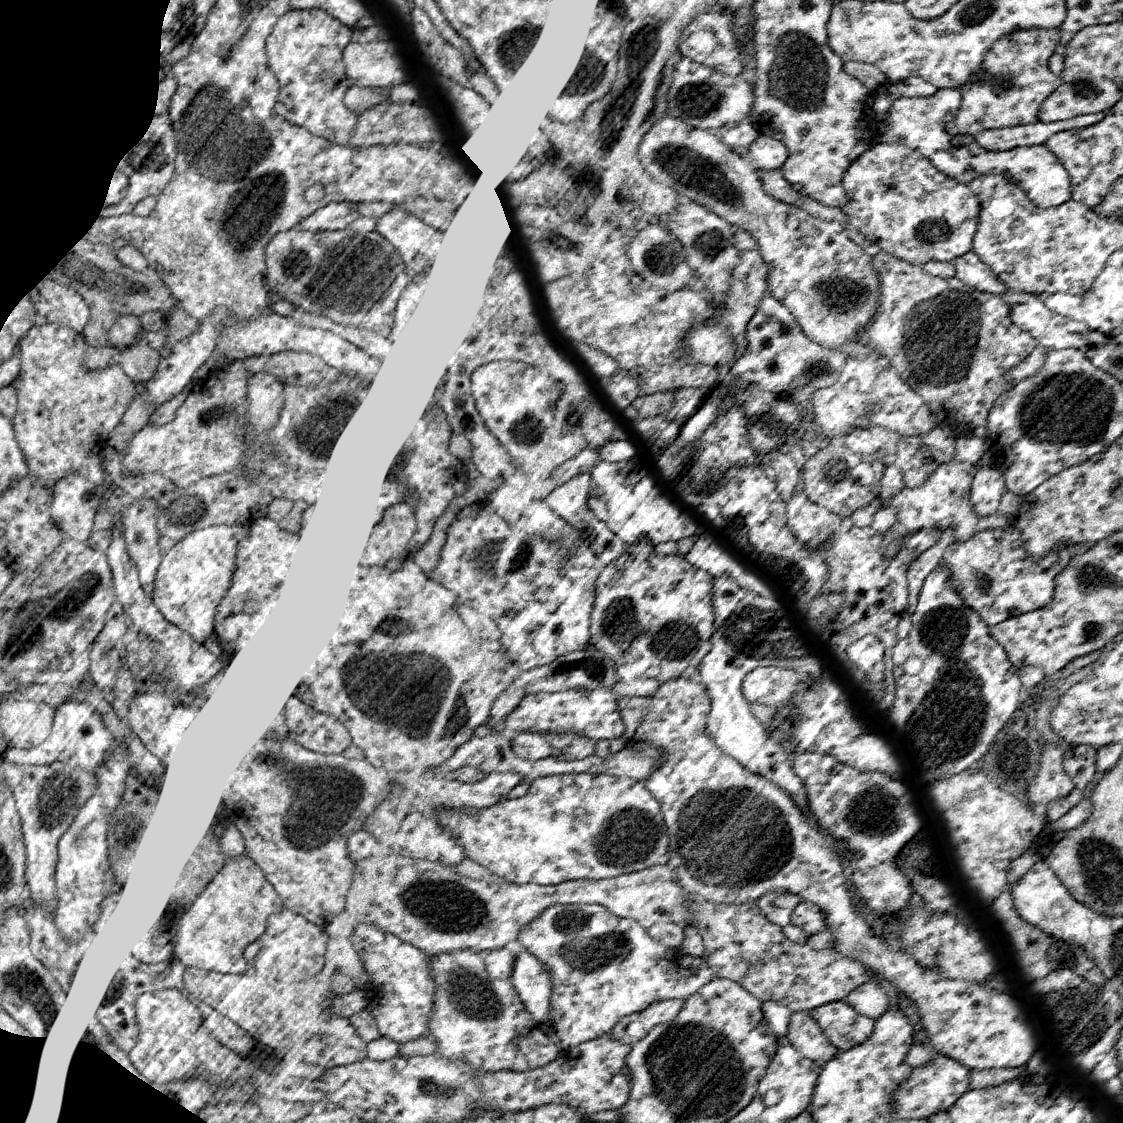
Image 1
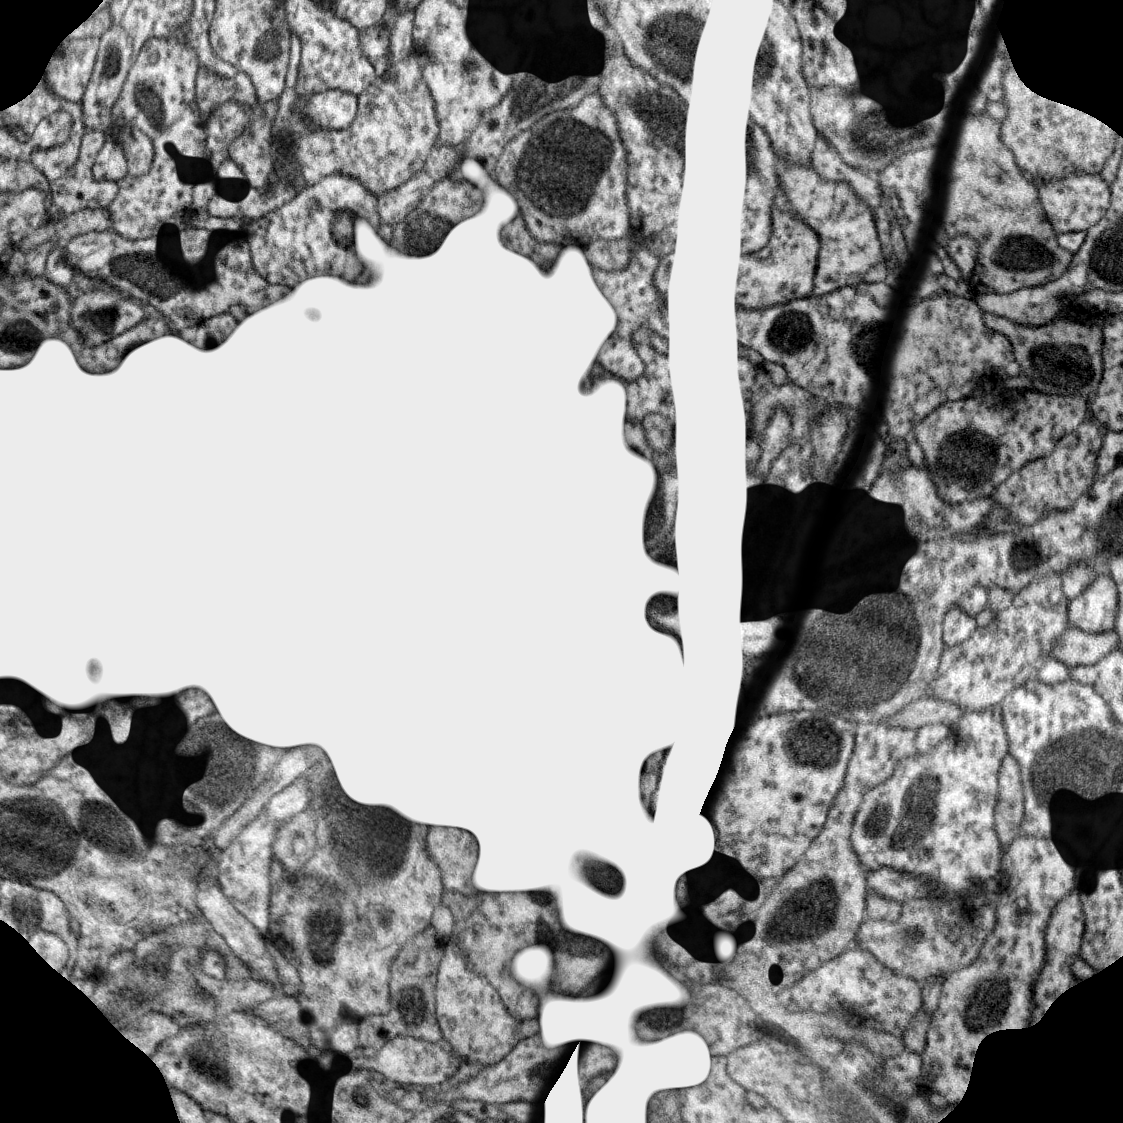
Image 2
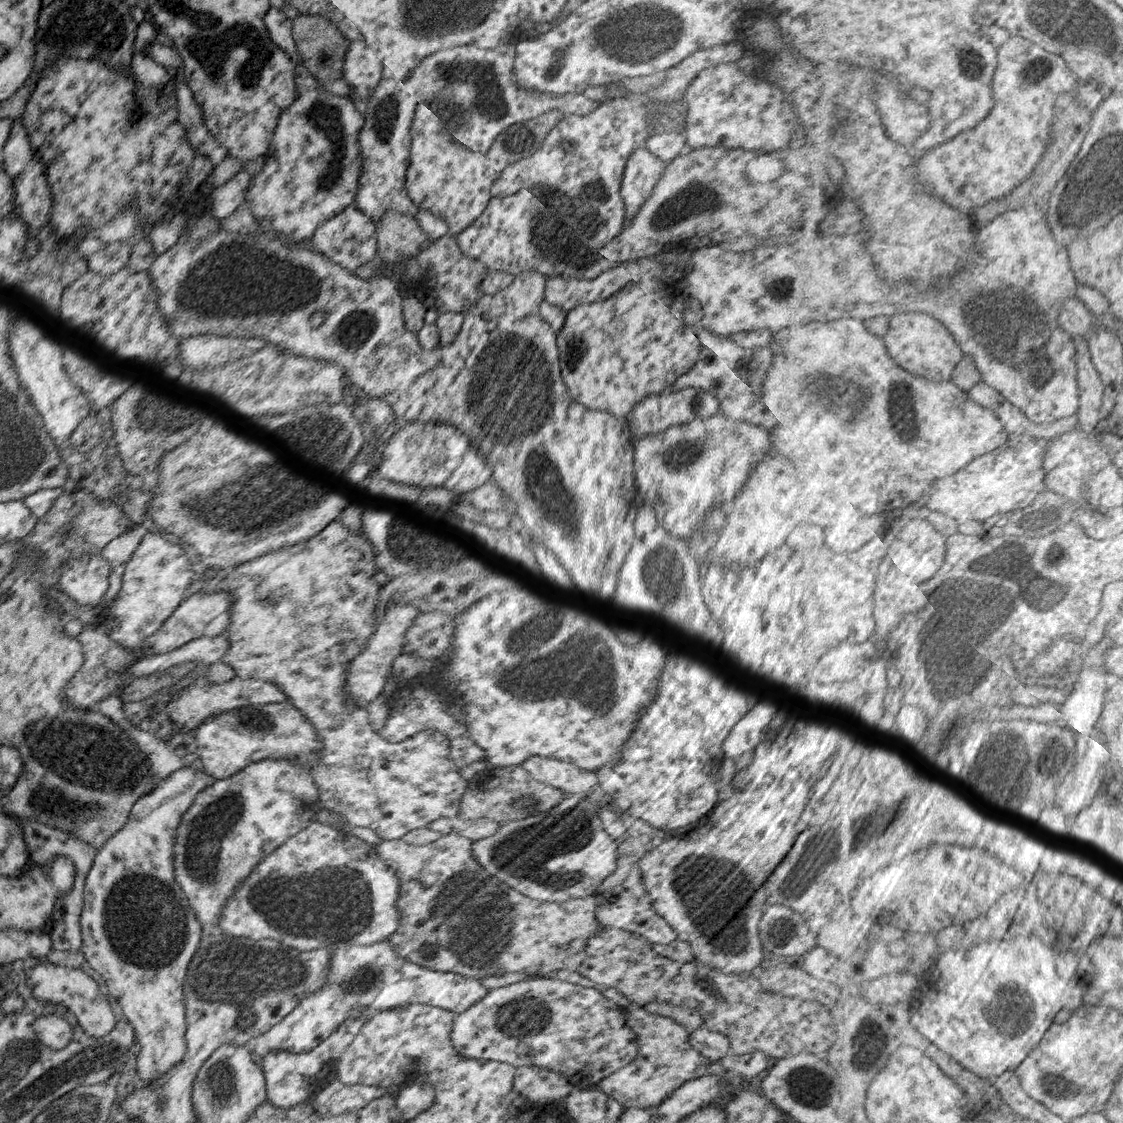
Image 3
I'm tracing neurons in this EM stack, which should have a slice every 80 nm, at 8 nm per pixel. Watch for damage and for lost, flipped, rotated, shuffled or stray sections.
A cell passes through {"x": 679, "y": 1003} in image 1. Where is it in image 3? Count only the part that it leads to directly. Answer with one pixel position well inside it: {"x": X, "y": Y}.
{"x": 516, "y": 143}

